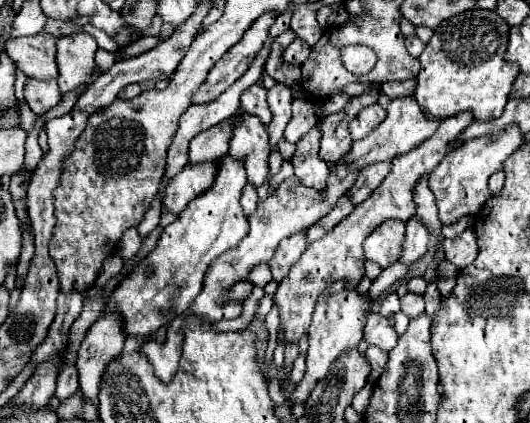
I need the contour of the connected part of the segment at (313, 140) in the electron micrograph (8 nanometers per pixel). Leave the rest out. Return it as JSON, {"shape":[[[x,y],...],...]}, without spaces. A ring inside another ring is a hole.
{"shape":[[[314,127],[296,143],[292,165],[294,165],[294,175],[298,177],[298,181],[302,181],[302,185],[322,191],[328,185],[330,167],[326,161],[320,161],[318,147],[320,147],[320,133]]]}

